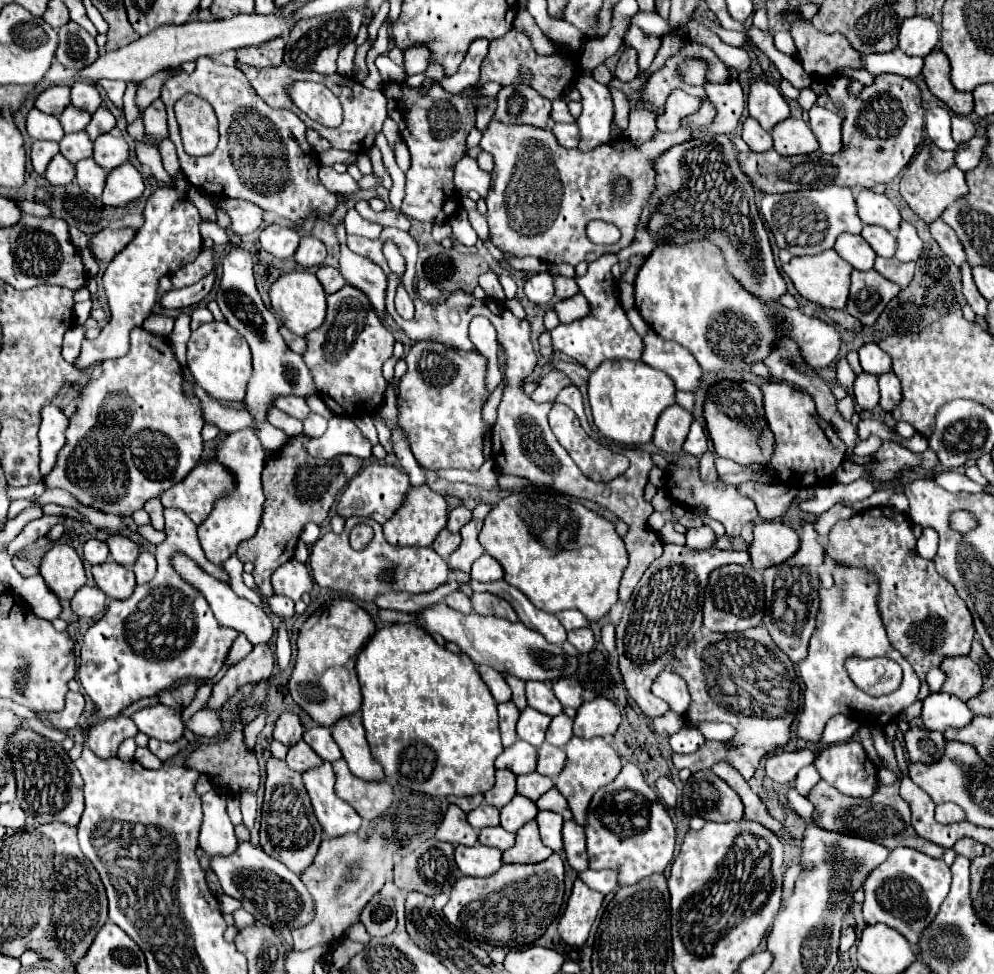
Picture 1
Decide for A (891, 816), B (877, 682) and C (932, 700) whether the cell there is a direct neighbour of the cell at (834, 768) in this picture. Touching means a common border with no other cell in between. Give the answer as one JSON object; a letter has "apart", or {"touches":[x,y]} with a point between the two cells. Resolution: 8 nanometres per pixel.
{"A":{"touches":[848,794]},"B":"apart","C":"apart"}

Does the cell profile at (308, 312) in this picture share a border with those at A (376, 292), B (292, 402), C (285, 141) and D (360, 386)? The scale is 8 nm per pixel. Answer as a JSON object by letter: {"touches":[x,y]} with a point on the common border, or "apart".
{"A":"apart","B":"apart","C":"apart","D":{"touches":[324,316]}}

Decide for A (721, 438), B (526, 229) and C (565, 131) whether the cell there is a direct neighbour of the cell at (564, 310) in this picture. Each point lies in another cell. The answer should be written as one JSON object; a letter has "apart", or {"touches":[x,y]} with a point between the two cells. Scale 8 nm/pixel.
{"A":"apart","B":"apart","C":"apart"}

